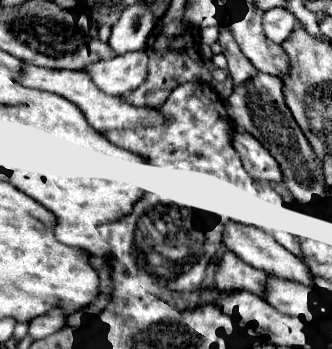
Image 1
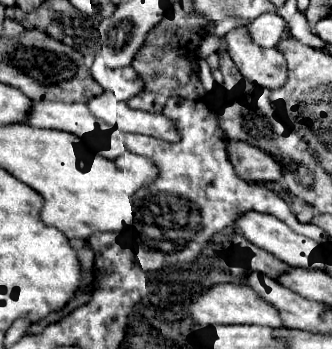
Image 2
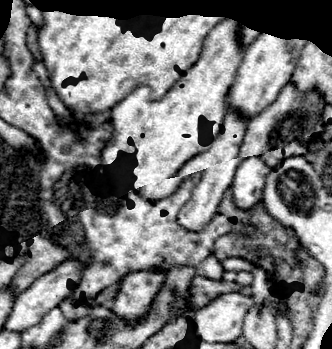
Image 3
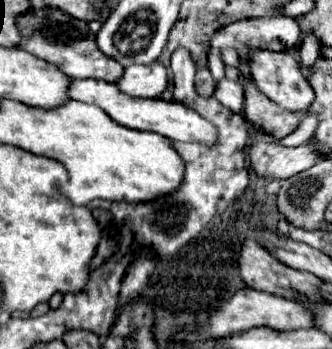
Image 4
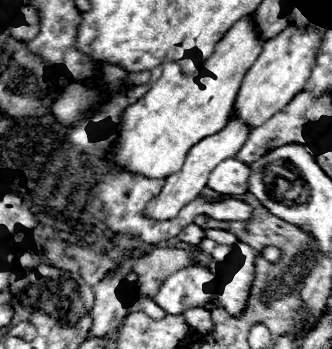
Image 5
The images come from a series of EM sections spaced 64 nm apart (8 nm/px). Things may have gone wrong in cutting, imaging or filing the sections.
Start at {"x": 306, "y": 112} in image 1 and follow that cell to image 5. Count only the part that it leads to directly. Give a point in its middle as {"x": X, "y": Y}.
{"x": 150, "y": 347}

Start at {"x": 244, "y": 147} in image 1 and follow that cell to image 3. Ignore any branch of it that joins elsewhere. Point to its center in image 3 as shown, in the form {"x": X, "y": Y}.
{"x": 137, "y": 291}

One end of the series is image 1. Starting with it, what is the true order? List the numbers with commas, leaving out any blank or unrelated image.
1, 2, 3, 4, 5

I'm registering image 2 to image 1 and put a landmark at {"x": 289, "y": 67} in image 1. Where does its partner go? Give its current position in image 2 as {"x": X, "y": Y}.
{"x": 279, "y": 68}

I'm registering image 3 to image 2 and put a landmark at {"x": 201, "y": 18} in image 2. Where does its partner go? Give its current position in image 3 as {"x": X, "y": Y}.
{"x": 291, "y": 276}

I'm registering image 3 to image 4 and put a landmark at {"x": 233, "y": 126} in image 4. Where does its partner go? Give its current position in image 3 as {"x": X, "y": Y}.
{"x": 183, "y": 263}

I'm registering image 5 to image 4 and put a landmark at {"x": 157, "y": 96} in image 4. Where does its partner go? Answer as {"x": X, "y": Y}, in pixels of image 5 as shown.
{"x": 212, "y": 177}

